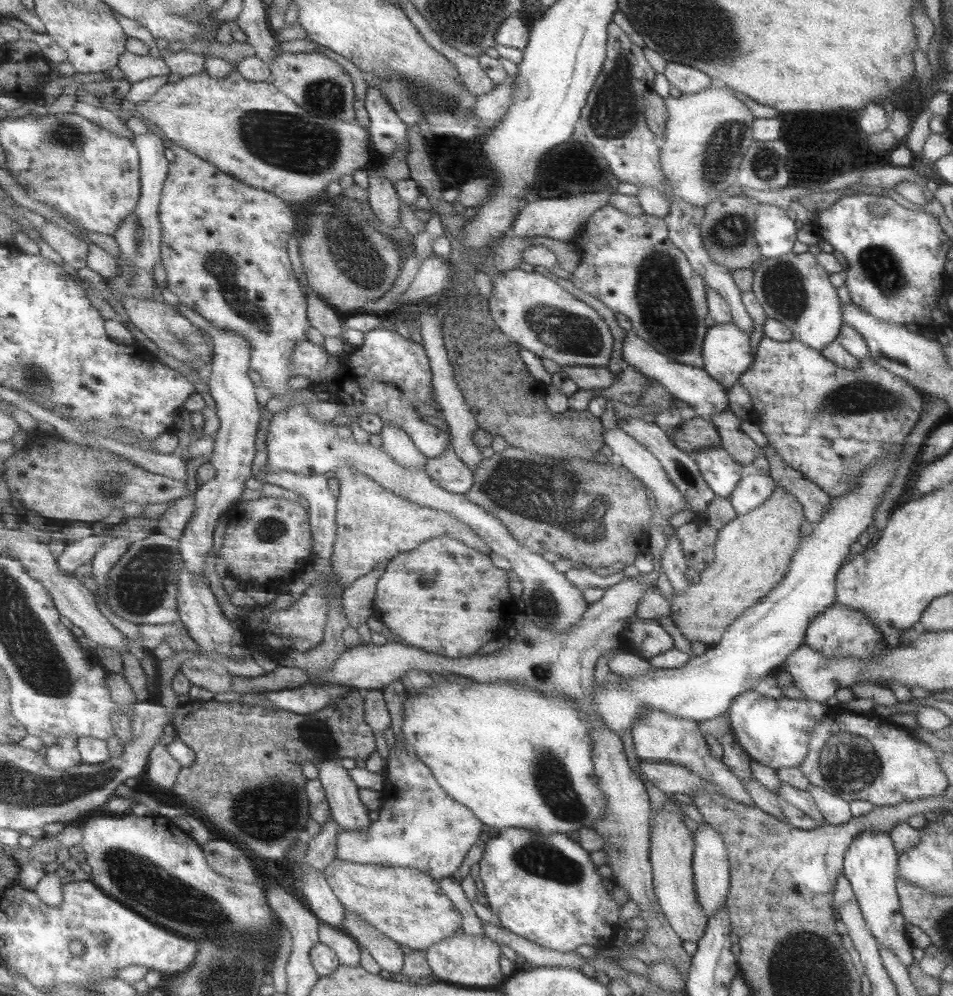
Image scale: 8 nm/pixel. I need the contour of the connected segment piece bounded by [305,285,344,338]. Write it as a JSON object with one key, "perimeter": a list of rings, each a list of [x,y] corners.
{"perimeter":[[[309,285],[305,289],[305,293],[307,296],[307,316],[309,316],[311,326],[327,338],[343,336],[341,325],[344,316],[323,300],[320,294]]]}

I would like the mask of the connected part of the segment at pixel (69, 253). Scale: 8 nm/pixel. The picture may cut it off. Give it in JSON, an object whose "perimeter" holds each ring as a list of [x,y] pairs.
{"perimeter":[[[47,220],[47,224],[40,229],[42,238],[63,258],[64,263],[79,270],[88,266],[90,243],[73,235],[59,224]]]}

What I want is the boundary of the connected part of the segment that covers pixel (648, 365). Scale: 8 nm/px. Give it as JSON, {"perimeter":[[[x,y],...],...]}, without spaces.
{"perimeter":[[[628,331],[625,334],[622,342],[621,356],[623,365],[633,366],[645,378],[659,382],[668,393],[671,393],[671,396],[681,400],[681,402],[685,402],[692,409],[693,416],[697,418],[711,421],[713,414],[723,412],[728,406],[727,390],[723,389],[719,382],[711,378],[702,368],[671,360],[664,354],[657,352],[657,350],[632,331]]]}

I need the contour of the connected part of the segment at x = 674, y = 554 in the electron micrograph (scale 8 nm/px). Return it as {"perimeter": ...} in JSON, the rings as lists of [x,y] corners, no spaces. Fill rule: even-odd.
{"perimeter":[[[675,535],[666,540],[665,549],[661,553],[660,566],[675,593],[687,589],[690,582],[685,576],[685,559]]]}

